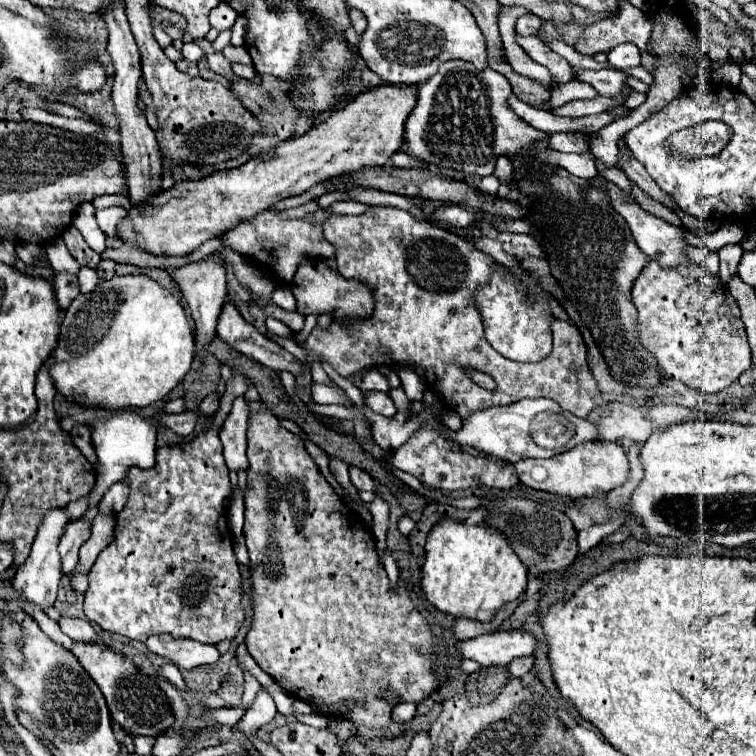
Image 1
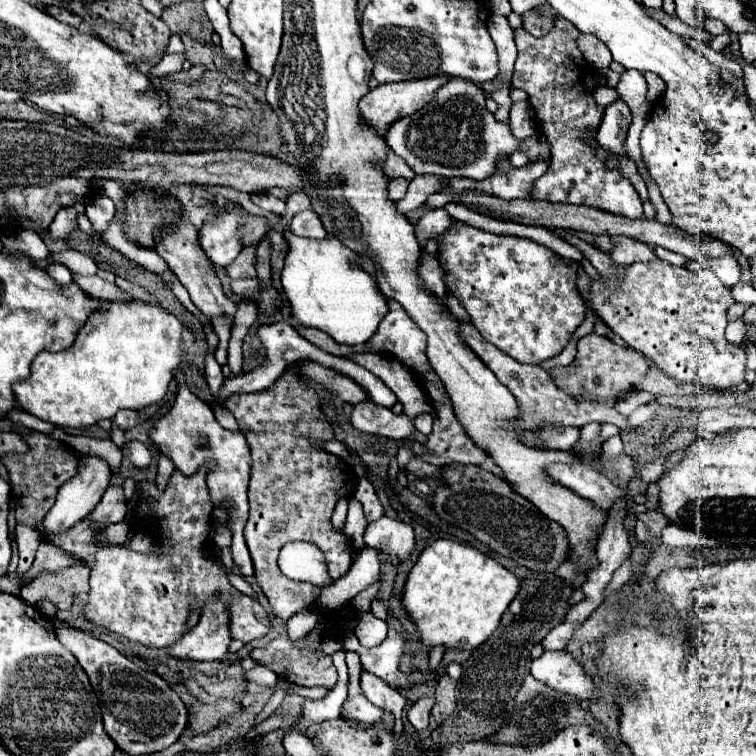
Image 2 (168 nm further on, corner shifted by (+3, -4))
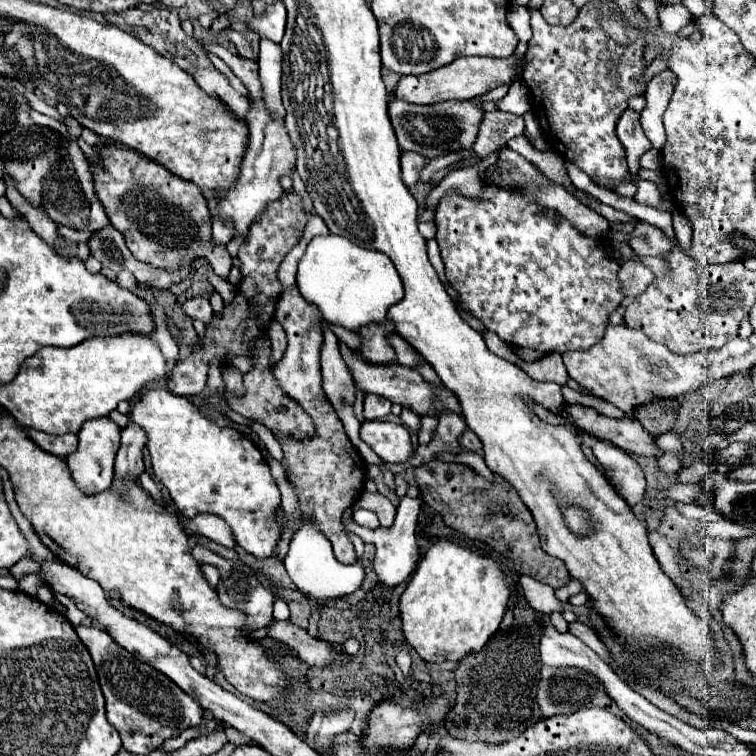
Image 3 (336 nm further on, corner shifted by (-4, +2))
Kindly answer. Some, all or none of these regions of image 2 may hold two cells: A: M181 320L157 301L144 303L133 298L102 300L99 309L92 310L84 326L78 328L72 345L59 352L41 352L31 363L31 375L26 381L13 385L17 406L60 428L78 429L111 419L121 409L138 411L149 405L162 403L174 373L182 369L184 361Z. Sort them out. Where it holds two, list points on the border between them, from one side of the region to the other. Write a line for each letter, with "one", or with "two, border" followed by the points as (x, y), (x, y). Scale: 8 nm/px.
A: one

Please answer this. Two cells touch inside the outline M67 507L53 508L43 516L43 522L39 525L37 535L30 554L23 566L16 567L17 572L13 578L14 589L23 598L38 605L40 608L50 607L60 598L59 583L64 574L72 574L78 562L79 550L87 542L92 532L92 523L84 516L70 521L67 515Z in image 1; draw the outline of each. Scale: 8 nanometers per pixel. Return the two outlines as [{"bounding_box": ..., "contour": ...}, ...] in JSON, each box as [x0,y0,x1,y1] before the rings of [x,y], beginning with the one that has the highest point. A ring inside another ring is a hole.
[{"bounding_box":[12,506,70,608],"contour":[[[66,506],[53,508],[46,512],[46,515],[43,516],[43,522],[38,527],[30,554],[27,556],[23,566],[16,567],[17,572],[12,582],[14,589],[27,602],[38,605],[40,608],[50,607],[50,605],[54,605],[55,601],[60,598],[57,591],[60,592],[59,583],[64,574],[58,546],[68,523],[70,523],[70,518],[67,514]]]},{"bounding_box":[58,516,92,574],"contour":[[[84,516],[68,523],[58,546],[63,574],[72,574],[78,562],[79,550],[89,539],[91,532],[92,523]]]}]

